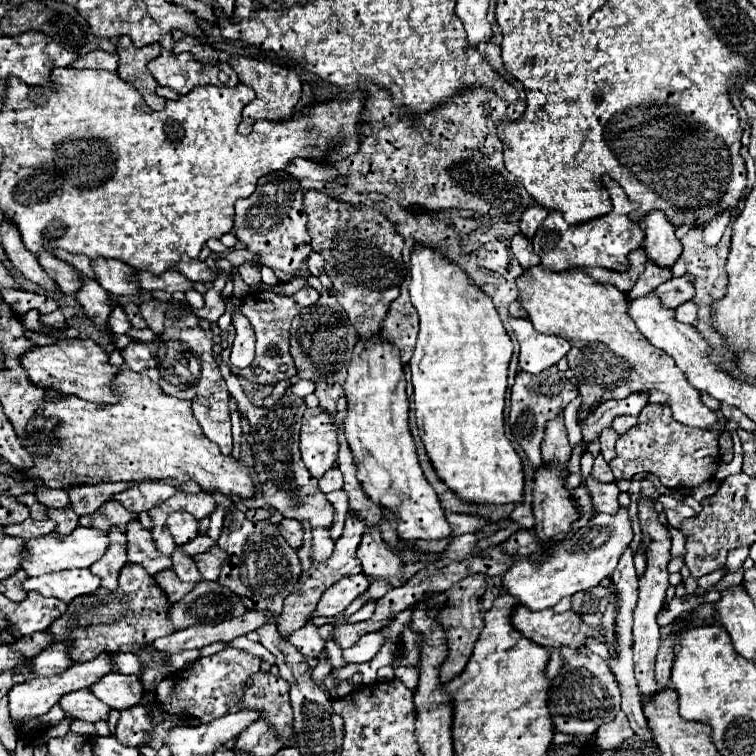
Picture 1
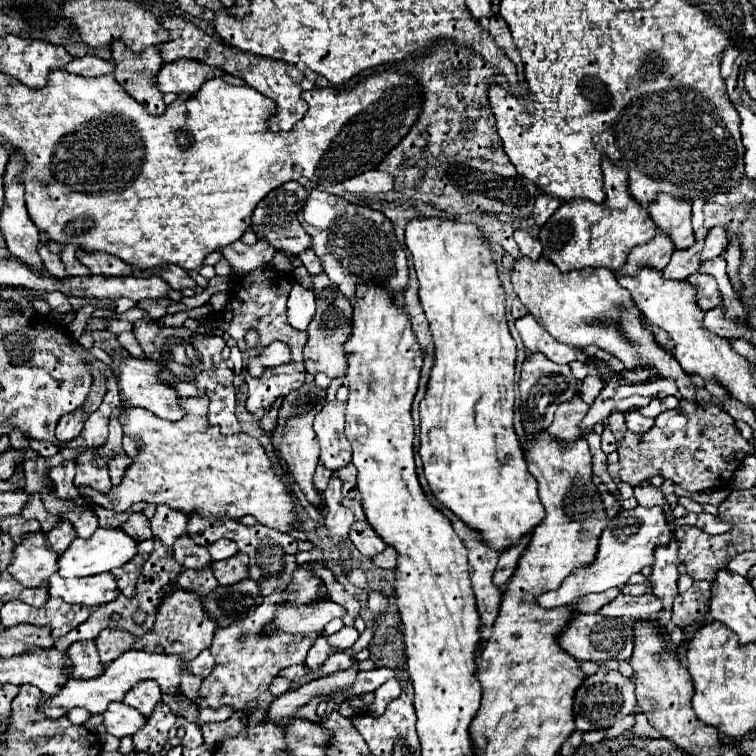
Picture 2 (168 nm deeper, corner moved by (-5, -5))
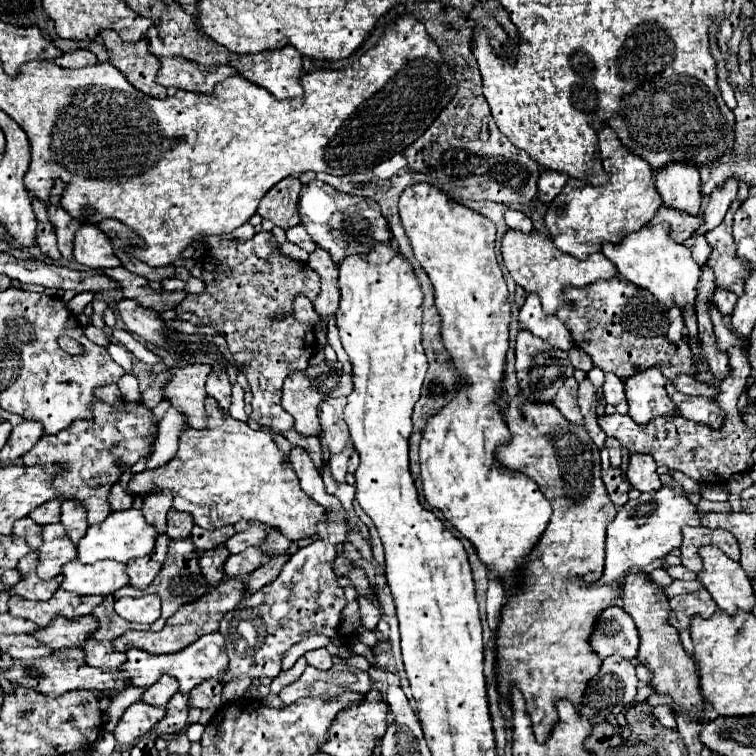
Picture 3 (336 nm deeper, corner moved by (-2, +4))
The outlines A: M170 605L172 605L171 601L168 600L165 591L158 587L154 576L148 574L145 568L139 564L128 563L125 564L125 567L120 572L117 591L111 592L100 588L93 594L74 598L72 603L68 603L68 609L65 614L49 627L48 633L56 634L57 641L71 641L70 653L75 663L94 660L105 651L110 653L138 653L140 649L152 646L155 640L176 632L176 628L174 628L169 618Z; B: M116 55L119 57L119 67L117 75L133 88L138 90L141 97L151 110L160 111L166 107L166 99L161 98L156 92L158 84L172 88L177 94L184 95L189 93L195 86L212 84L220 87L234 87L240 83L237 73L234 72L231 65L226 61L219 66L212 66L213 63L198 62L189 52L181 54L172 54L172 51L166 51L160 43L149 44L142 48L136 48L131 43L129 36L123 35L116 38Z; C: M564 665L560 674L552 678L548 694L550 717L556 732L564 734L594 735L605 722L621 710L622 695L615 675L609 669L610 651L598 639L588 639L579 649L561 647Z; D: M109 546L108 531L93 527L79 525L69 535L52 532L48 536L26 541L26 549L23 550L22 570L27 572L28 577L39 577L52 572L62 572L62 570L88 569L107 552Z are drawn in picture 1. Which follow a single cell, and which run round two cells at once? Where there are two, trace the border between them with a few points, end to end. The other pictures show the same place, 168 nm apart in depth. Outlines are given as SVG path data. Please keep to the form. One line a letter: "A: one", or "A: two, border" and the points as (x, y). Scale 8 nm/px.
A: one
B: two, border (164, 49), (146, 66), (158, 83)
C: two, border (586, 644), (594, 653), (603, 657), (608, 662)
D: one

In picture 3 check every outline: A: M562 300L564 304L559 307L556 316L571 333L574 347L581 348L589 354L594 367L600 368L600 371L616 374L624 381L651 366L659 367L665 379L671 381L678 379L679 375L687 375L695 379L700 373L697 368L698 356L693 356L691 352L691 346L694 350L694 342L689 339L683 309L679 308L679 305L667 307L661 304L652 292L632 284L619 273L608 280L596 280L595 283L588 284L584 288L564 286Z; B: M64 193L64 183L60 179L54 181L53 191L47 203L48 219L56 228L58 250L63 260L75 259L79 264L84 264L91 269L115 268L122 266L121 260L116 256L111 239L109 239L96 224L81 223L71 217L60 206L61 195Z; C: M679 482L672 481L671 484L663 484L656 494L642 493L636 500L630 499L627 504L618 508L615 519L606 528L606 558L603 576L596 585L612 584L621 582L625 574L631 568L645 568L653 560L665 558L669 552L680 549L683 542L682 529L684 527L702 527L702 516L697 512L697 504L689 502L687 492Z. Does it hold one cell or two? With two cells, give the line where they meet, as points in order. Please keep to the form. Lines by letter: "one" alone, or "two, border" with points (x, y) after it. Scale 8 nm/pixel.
A: one
B: two, border (82, 223), (74, 232), (72, 238), (72, 256), (74, 258)
C: one

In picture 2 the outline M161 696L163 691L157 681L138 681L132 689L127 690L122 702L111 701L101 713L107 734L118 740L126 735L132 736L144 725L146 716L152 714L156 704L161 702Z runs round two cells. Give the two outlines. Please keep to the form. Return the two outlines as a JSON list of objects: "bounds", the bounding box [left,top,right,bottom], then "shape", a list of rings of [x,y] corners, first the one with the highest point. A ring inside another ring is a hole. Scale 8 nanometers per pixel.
[{"bounds":[122,679,163,716],"shape":[[[146,679],[138,681],[132,689],[127,690],[122,702],[133,707],[140,714],[150,716],[156,704],[161,702],[161,696],[163,696],[163,691],[158,686],[158,682]]]},{"bounds":[101,701,146,740],"shape":[[[111,701],[106,710],[101,713],[101,717],[103,717],[103,725],[107,734],[118,740],[126,735],[132,736],[146,721],[145,715],[140,714],[126,703],[117,701]]]}]

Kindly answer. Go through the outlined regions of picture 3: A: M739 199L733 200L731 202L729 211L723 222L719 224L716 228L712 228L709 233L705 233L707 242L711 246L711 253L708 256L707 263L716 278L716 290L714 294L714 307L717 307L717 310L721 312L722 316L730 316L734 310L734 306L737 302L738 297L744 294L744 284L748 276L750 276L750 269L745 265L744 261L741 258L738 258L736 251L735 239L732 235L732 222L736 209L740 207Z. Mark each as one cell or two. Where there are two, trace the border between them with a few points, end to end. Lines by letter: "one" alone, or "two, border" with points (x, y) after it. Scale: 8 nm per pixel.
A: two, border (716, 288), (725, 287), (738, 296)

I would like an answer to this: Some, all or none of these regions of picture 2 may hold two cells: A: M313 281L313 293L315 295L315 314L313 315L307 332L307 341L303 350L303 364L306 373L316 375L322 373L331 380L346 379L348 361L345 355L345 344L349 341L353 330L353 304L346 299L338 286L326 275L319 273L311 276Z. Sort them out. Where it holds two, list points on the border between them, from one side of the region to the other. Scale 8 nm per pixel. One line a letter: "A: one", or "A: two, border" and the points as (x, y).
A: one

